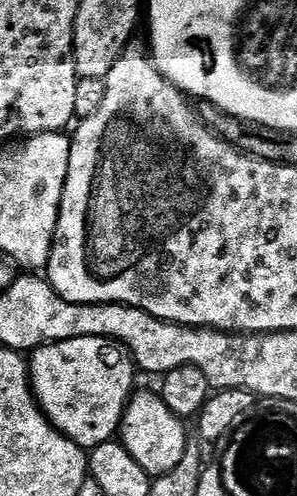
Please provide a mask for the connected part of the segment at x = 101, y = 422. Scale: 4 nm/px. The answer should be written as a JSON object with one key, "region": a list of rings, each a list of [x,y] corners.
{"region":[[[97,336],[46,342],[35,347],[29,354],[29,373],[31,392],[43,415],[84,452],[118,435],[123,411],[137,386],[135,359],[118,342]]]}

